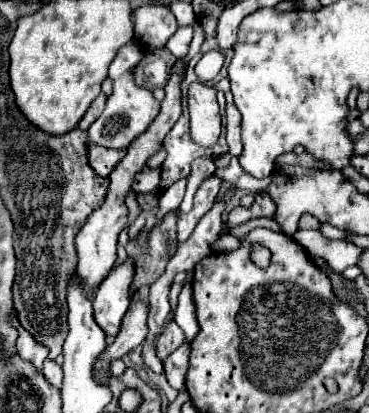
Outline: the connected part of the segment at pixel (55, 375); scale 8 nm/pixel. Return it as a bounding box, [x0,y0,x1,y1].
[42,360,64,388]

